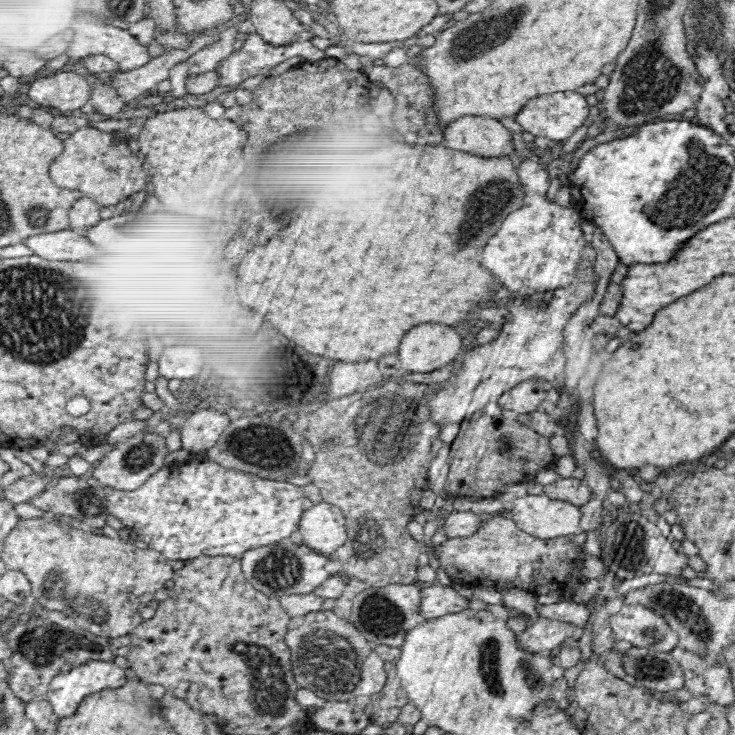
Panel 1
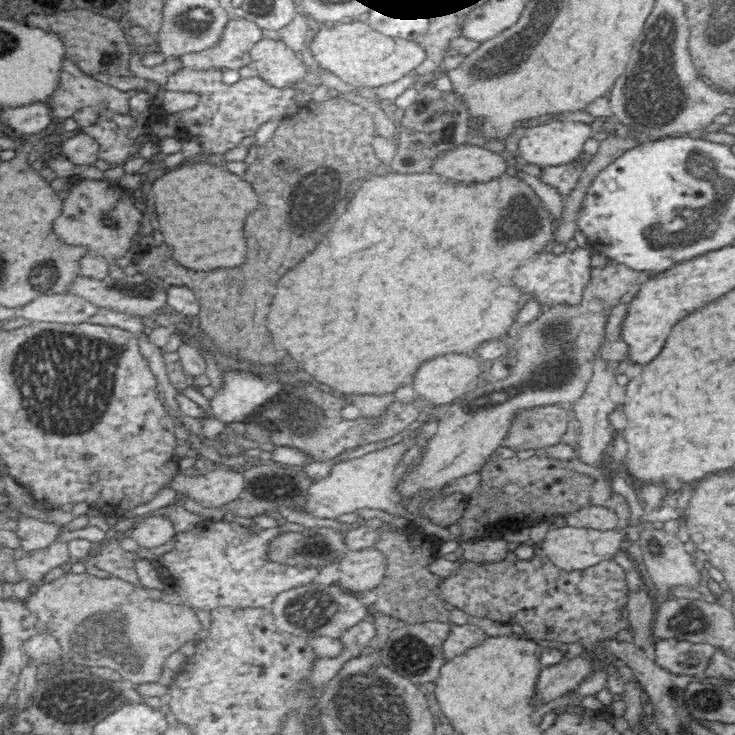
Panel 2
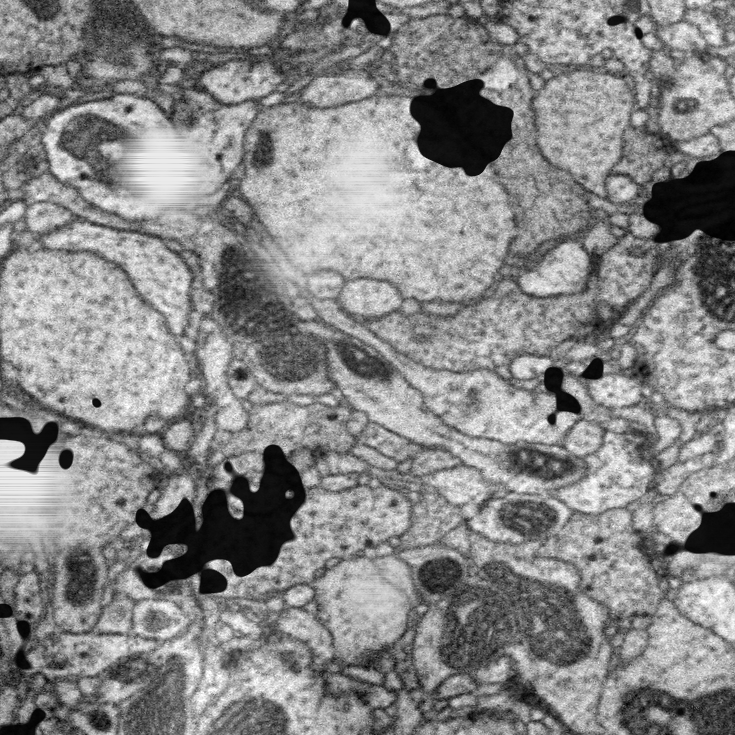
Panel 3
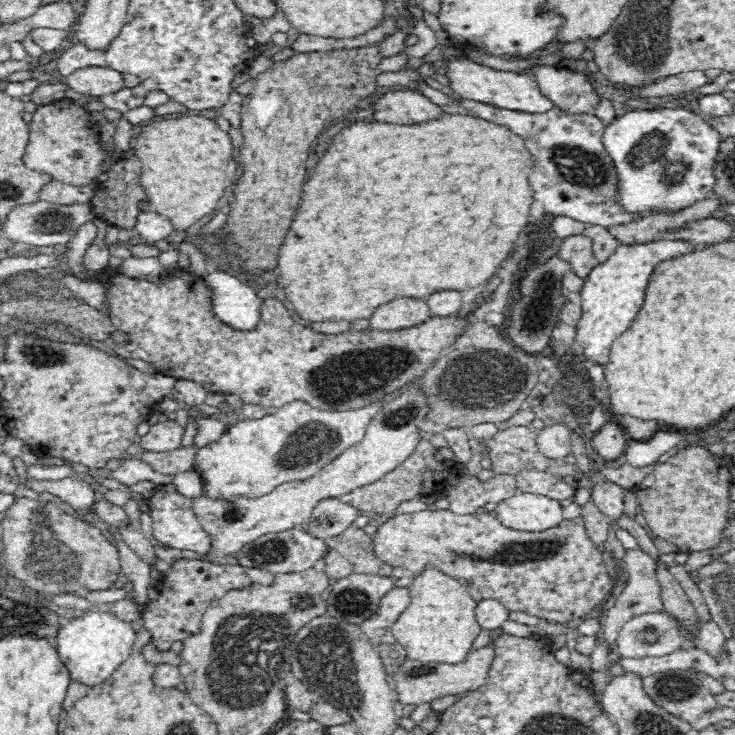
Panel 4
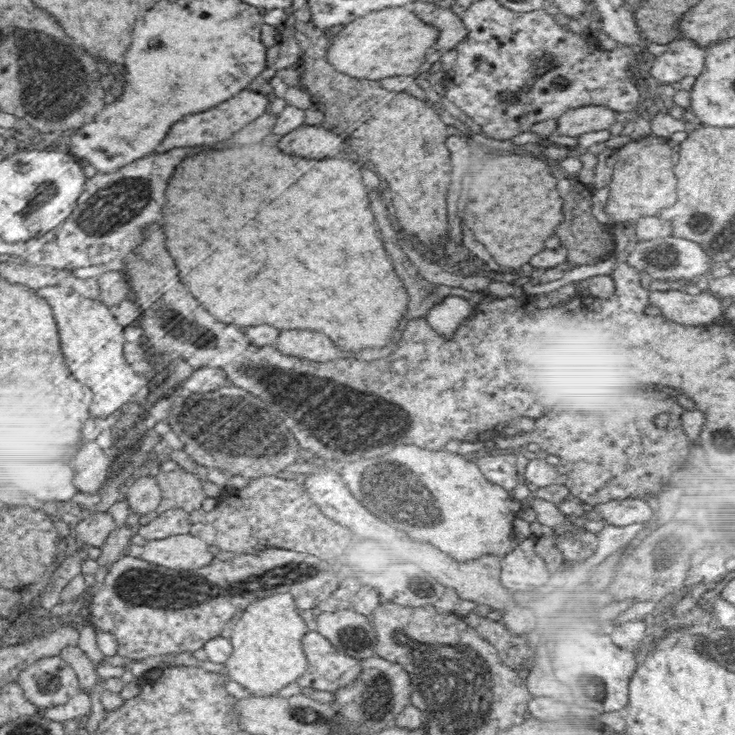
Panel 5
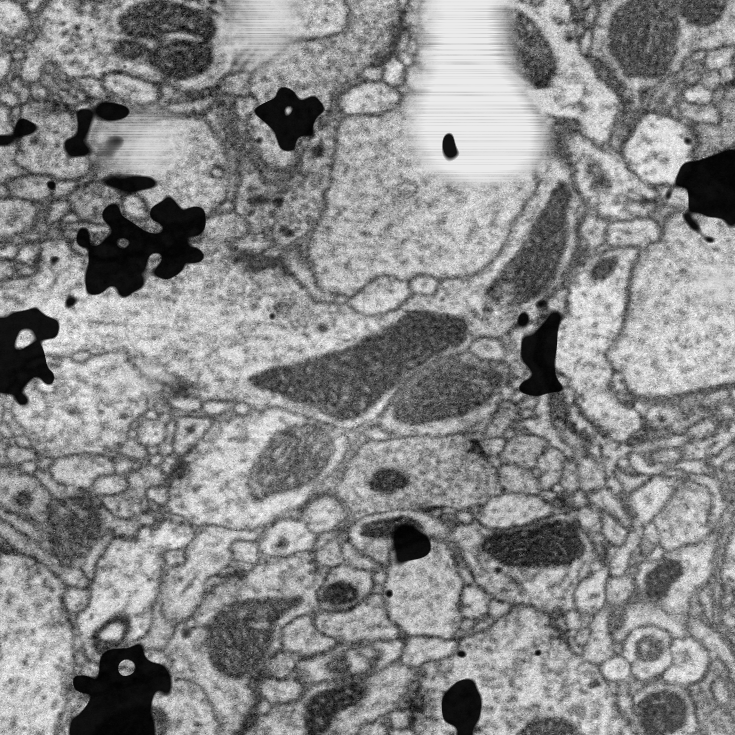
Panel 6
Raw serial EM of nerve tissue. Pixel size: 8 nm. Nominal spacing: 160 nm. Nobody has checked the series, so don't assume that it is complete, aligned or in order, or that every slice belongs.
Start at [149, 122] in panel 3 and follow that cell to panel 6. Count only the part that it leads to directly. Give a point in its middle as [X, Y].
[661, 152]

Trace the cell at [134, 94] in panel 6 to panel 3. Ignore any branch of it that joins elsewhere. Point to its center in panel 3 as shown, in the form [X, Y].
[683, 37]

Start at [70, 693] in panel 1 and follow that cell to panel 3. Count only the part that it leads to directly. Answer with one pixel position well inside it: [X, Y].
[714, 604]

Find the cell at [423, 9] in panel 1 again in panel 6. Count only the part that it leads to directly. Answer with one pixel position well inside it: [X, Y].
[295, 1]

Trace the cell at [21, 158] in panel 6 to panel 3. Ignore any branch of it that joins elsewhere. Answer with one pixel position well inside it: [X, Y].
[695, 97]

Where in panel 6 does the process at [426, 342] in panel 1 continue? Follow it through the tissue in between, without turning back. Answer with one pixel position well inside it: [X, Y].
[382, 296]

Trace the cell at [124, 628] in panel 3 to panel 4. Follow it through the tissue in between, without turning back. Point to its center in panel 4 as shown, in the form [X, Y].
[675, 602]

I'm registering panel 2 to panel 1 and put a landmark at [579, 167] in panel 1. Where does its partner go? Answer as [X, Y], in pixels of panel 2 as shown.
[591, 197]

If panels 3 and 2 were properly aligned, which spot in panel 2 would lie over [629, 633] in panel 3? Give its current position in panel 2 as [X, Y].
[220, 732]

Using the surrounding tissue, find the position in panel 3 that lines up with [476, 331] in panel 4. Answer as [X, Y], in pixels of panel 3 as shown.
[307, 306]

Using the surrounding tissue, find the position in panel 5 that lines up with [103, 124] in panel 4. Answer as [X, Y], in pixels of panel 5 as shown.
[592, 163]

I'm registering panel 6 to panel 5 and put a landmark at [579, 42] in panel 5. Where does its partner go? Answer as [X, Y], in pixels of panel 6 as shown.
[115, 3]

